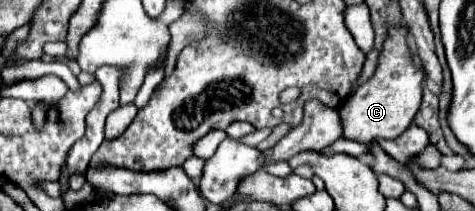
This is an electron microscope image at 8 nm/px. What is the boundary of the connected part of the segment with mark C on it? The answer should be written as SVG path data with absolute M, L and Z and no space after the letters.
M390 29L390 35L380 53L376 73L352 93L338 109L342 121L342 137L370 145L380 139L396 139L412 123L422 101L424 71L412 61L412 53L406 45L404 29Z

